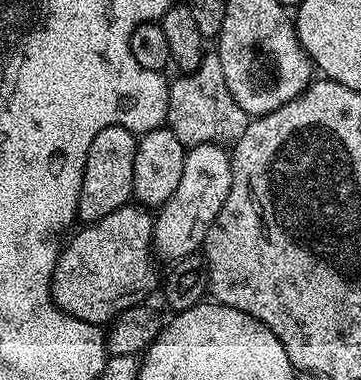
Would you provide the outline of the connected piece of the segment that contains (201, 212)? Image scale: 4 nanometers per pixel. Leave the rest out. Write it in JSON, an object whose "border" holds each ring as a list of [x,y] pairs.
{"border":[[[202,143],[190,148],[185,157],[185,169],[181,169],[180,184],[158,208],[159,213],[157,211],[153,219],[152,242],[156,252],[169,261],[194,254],[202,246],[212,221],[225,203],[232,181],[231,156],[226,146]]]}

